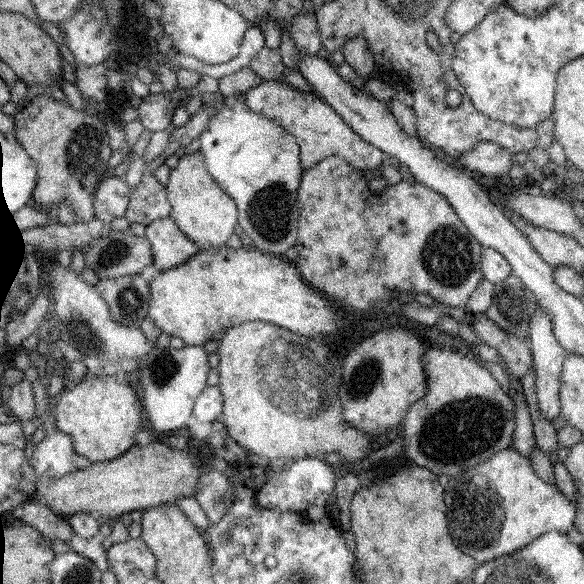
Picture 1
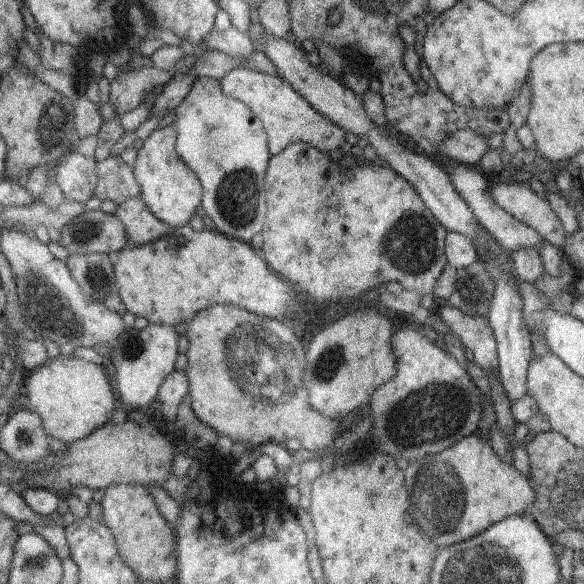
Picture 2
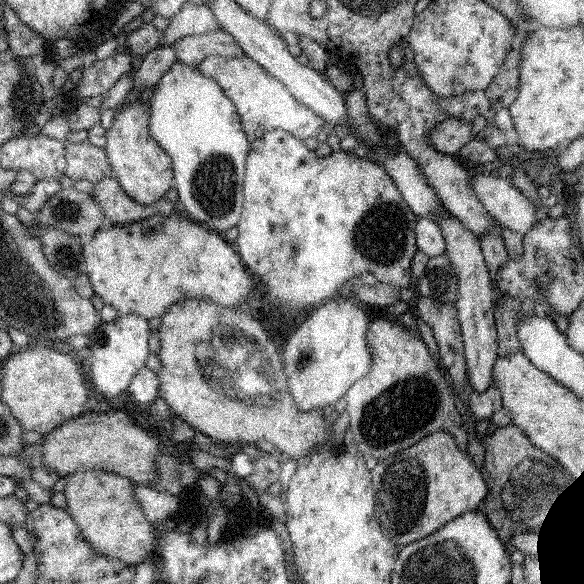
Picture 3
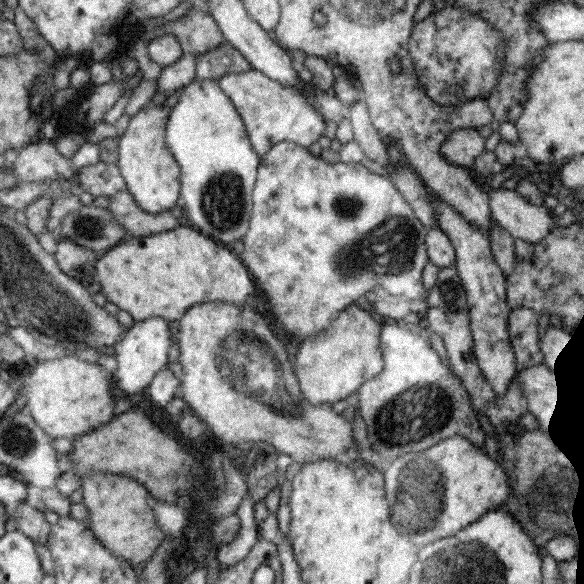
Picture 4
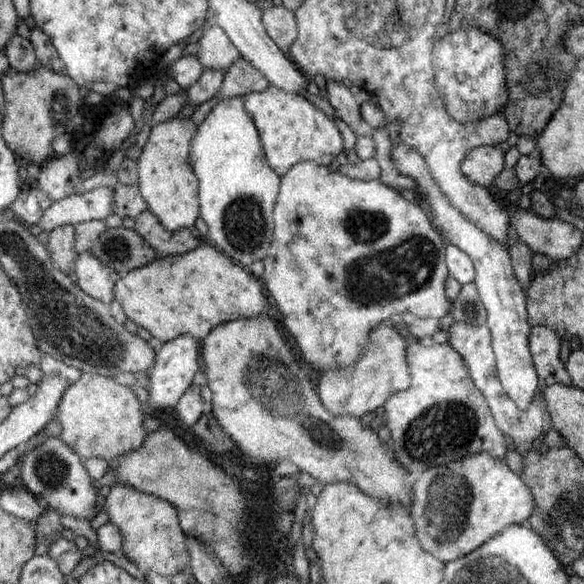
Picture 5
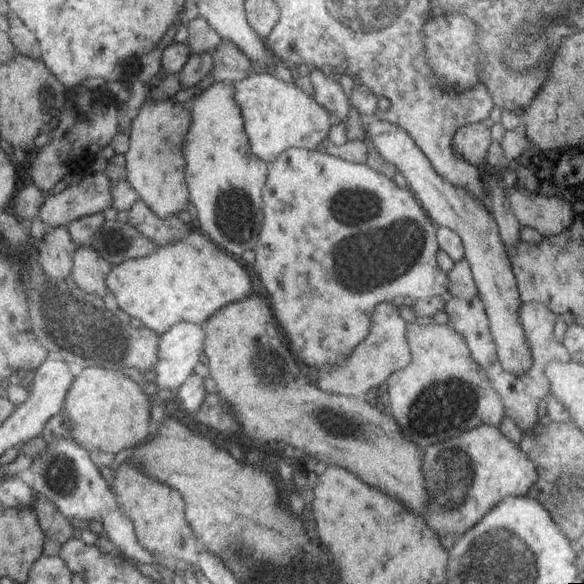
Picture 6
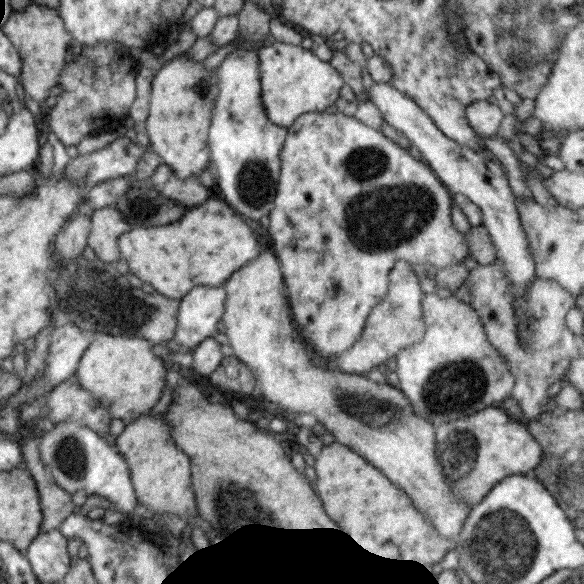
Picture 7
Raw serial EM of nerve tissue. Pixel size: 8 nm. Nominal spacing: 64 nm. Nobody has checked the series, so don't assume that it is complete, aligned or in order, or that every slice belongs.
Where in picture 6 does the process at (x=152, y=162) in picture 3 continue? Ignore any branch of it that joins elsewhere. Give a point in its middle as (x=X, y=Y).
(x=154, y=162)

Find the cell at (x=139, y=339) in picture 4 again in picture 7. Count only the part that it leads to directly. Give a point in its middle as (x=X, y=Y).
(x=201, y=310)

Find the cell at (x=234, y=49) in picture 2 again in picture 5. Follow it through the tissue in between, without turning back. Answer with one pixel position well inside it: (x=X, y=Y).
(x=216, y=52)

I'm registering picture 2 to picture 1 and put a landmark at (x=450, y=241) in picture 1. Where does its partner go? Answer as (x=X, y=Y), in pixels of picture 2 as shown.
(x=416, y=228)

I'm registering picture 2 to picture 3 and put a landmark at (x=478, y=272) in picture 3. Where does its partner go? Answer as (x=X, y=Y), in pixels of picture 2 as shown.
(x=510, y=279)

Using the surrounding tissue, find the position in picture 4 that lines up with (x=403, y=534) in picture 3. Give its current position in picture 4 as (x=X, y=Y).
(x=421, y=535)

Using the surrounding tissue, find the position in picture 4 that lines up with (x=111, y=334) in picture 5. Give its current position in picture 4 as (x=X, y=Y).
(x=90, y=312)

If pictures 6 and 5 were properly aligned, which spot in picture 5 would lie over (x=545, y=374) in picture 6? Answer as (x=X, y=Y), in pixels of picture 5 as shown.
(x=548, y=399)

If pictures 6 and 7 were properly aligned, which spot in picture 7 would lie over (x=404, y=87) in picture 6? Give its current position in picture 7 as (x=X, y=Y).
(x=412, y=58)

